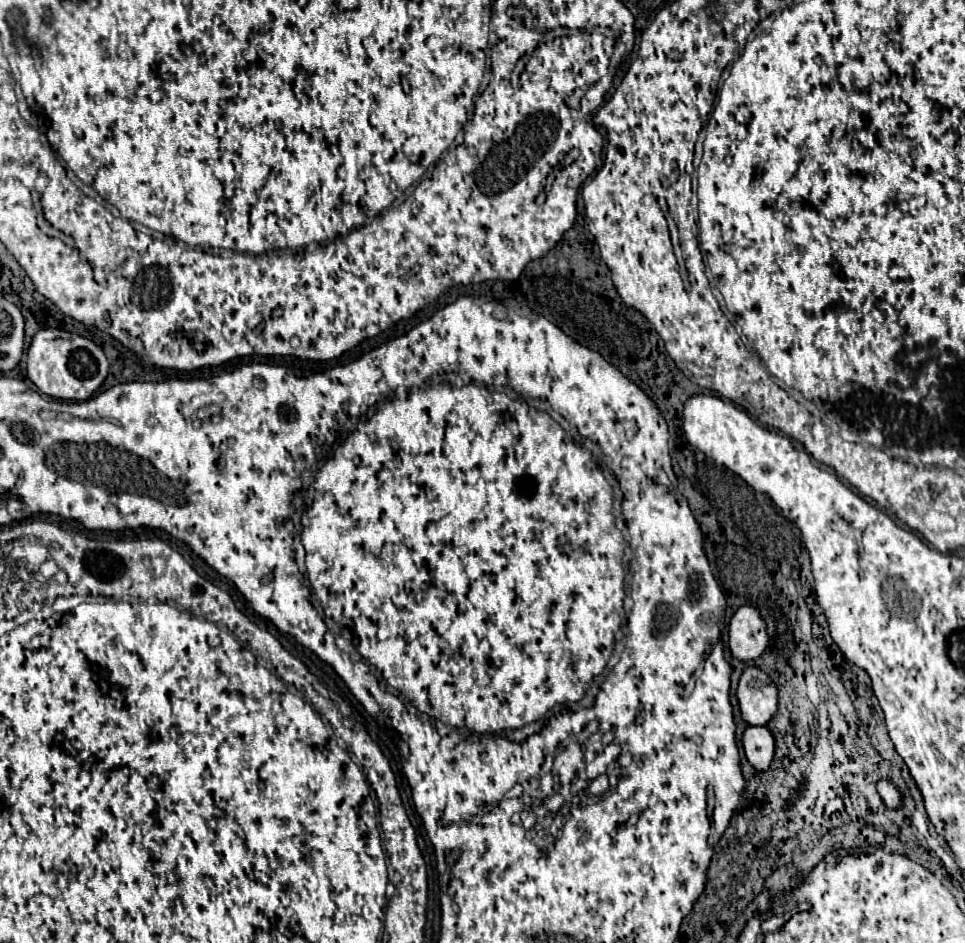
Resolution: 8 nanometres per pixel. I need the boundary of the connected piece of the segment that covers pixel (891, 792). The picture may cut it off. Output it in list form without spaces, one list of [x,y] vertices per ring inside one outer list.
[[[880,780],[878,782],[878,792],[880,792],[880,796],[882,796],[882,800],[884,800],[884,804],[888,808],[894,808],[894,810],[900,808],[902,794],[900,794],[900,790],[890,780]]]

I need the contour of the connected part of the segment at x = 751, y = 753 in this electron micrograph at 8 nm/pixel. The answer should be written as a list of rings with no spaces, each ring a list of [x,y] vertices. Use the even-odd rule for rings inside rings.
[[[748,726],[742,734],[742,746],[754,770],[768,770],[774,758],[774,738],[766,726]]]

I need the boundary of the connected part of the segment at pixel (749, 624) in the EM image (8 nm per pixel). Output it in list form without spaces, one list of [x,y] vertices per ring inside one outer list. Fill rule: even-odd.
[[[740,606],[728,626],[728,648],[734,660],[752,662],[768,646],[766,624],[752,606]]]

